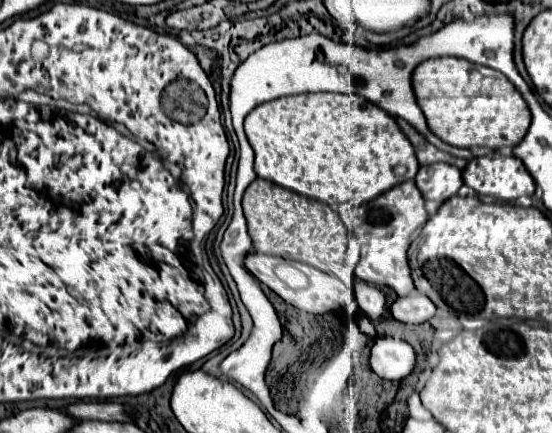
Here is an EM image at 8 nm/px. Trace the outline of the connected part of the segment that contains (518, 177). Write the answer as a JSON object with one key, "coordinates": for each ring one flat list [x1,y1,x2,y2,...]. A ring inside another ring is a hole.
{"coordinates":[[490,151,472,159,464,173,464,183,480,195,494,195,502,201,514,201,522,195,534,195,536,183,514,155]]}

